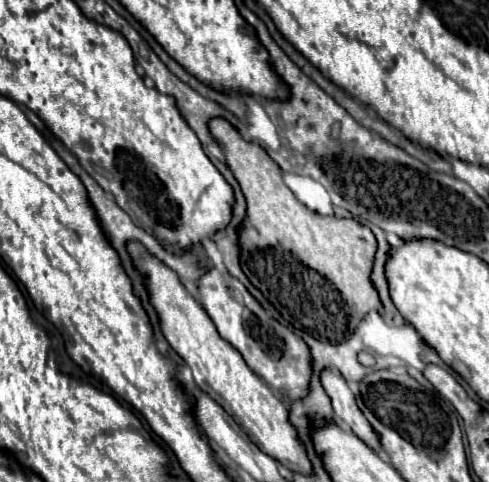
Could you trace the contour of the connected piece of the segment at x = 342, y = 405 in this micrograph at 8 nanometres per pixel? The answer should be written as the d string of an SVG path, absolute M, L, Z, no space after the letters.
M323 371L321 373L321 383L327 391L327 395L333 401L333 411L335 417L339 419L339 423L353 431L361 441L365 441L365 445L369 445L373 451L381 453L381 441L377 437L377 433L373 433L373 427L369 425L369 421L365 419L365 415L361 413L361 409L357 407L355 395L349 389L349 385L345 383L345 379L333 371Z

